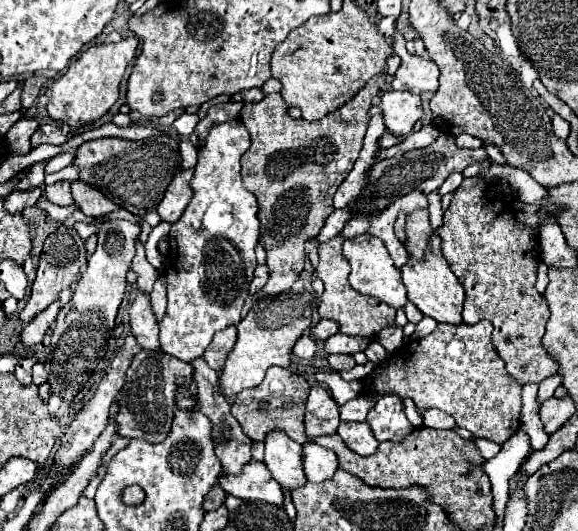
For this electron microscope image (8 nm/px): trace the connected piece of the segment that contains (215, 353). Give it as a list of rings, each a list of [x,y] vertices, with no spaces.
[[[225,327],[223,331],[219,331],[219,333],[213,337],[213,341],[209,343],[209,347],[205,349],[205,355],[203,355],[203,359],[207,361],[207,365],[209,365],[211,369],[219,371],[219,369],[223,367],[223,361],[225,361],[227,353],[231,351],[235,339],[237,339],[235,327]]]

